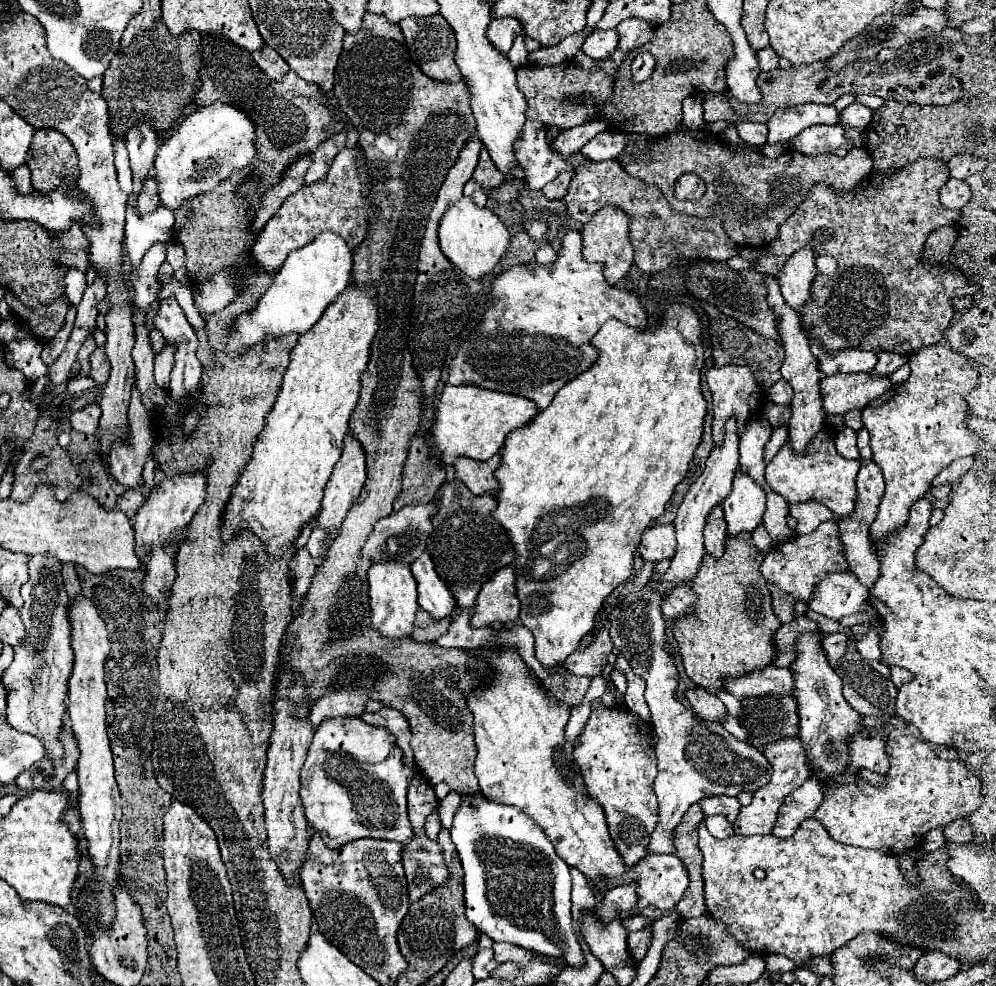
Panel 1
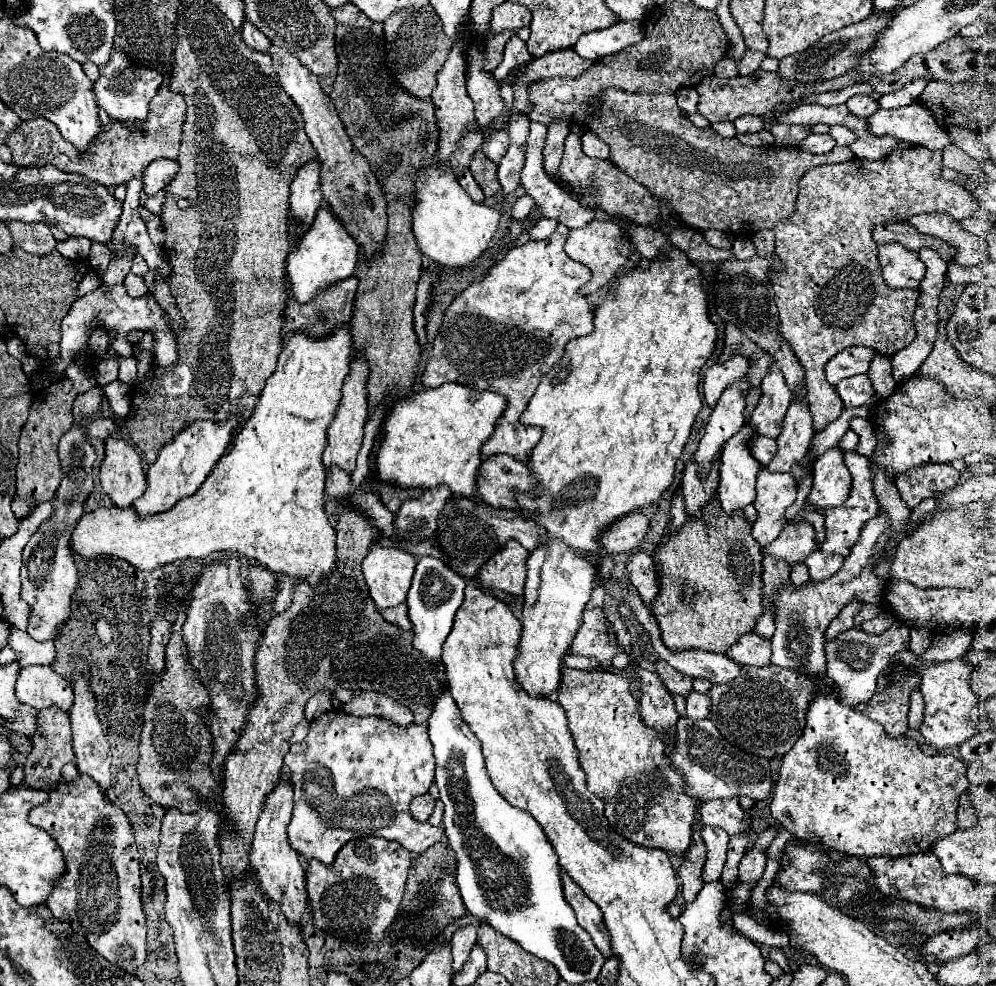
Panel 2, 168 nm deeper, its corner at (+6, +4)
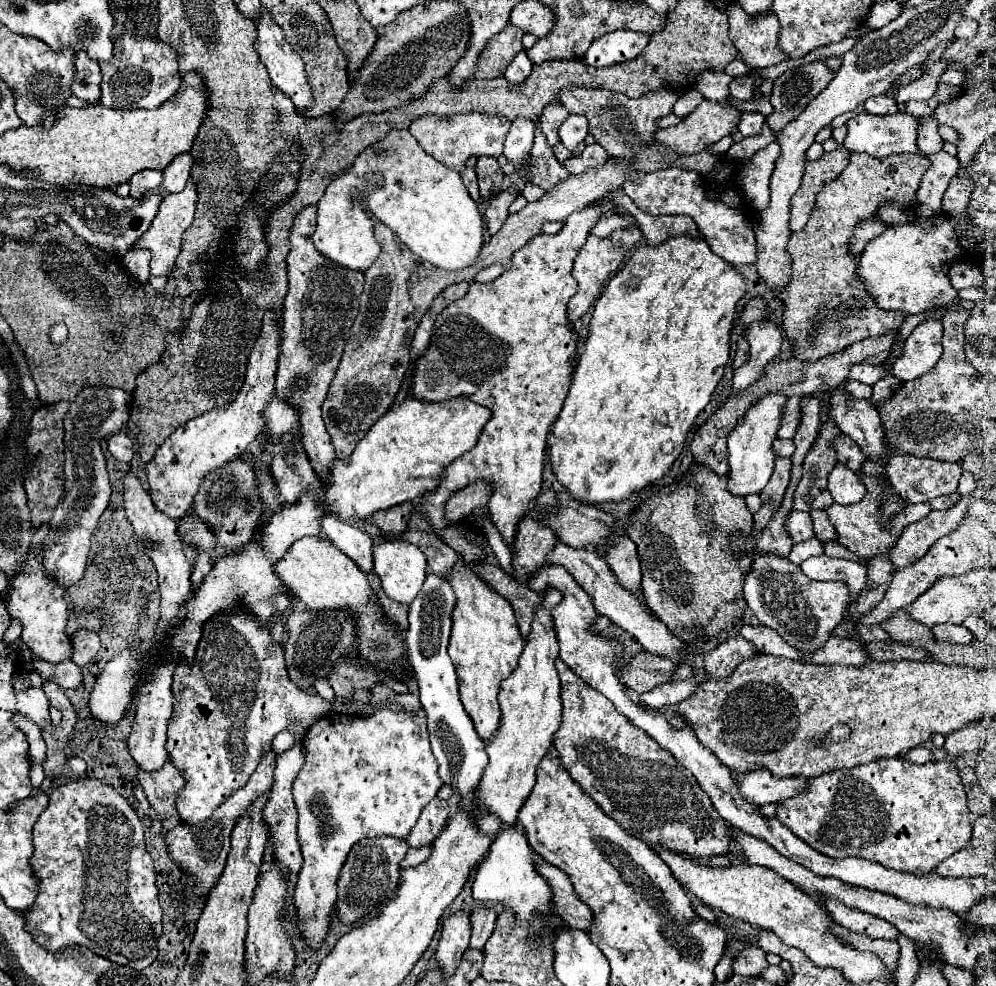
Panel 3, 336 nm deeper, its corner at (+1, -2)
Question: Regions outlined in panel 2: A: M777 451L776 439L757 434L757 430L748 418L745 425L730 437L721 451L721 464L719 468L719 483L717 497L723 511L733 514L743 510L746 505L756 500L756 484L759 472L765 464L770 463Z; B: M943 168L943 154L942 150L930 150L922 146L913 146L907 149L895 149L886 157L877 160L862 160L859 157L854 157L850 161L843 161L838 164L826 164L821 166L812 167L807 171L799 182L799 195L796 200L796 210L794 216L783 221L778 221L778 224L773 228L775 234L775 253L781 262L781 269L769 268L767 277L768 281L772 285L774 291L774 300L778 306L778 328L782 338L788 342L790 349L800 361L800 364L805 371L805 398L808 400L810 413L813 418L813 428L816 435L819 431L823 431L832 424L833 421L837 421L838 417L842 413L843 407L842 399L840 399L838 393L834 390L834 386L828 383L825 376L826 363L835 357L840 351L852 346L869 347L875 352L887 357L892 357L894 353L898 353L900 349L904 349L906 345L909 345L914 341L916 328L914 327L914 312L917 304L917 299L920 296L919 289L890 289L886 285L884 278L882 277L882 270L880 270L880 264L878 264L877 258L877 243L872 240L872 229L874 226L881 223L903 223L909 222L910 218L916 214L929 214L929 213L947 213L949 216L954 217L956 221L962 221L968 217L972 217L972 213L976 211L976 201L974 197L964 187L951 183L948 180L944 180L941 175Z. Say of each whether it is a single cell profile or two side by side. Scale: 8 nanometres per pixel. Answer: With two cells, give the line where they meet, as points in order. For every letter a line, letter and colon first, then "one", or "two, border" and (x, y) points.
A: two, border (756, 433), (750, 442), (750, 452), (763, 465)
B: one

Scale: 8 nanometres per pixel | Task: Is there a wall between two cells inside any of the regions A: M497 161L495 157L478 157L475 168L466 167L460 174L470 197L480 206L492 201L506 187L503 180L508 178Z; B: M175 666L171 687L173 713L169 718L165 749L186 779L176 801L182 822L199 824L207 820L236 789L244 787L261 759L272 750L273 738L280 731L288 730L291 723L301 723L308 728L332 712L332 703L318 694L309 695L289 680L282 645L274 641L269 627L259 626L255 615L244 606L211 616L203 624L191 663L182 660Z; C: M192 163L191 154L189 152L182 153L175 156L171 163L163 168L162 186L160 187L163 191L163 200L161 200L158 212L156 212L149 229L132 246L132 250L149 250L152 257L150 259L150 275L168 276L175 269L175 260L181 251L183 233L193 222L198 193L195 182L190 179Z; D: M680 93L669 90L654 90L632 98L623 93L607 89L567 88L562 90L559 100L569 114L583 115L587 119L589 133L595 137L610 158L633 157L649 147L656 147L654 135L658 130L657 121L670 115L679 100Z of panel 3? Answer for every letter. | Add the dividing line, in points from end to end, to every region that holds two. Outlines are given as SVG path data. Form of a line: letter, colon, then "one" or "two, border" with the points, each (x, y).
A: two, border (475, 168), (478, 191), (483, 203)
B: one
C: two, border (189, 178), (181, 190), (163, 193)
D: one

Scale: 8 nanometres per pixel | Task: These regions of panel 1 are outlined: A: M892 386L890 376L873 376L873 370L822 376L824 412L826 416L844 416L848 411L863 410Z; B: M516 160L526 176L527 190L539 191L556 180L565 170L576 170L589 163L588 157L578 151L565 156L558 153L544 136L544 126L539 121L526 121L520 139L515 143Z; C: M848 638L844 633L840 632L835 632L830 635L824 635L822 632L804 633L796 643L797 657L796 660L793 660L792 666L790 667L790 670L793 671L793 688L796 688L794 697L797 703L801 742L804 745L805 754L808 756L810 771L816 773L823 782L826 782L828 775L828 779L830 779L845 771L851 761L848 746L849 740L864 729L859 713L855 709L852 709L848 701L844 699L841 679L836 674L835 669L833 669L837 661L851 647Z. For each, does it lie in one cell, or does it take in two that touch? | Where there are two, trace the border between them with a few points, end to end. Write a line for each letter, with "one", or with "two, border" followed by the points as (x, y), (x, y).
A: one
B: one
C: two, border (824, 635), (820, 640), (820, 648), (827, 662), (832, 667)

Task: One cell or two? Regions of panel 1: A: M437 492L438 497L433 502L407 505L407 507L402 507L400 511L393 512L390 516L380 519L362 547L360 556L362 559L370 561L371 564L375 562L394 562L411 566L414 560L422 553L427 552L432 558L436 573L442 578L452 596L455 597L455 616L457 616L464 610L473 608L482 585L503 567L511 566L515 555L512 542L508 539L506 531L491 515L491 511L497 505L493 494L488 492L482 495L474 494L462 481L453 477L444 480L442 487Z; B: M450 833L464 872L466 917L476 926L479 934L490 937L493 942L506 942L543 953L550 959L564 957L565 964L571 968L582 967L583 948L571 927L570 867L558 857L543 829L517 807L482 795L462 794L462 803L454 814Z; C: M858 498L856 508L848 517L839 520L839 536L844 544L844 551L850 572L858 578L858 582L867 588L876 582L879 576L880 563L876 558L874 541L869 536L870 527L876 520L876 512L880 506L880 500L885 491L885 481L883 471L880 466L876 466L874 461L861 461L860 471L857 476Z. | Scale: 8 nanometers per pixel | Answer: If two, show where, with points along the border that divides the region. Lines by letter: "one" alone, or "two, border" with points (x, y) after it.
A: two, border (432, 502), (435, 504), (436, 511), (430, 517), (431, 532), (426, 539), (425, 551)
B: one
C: one

